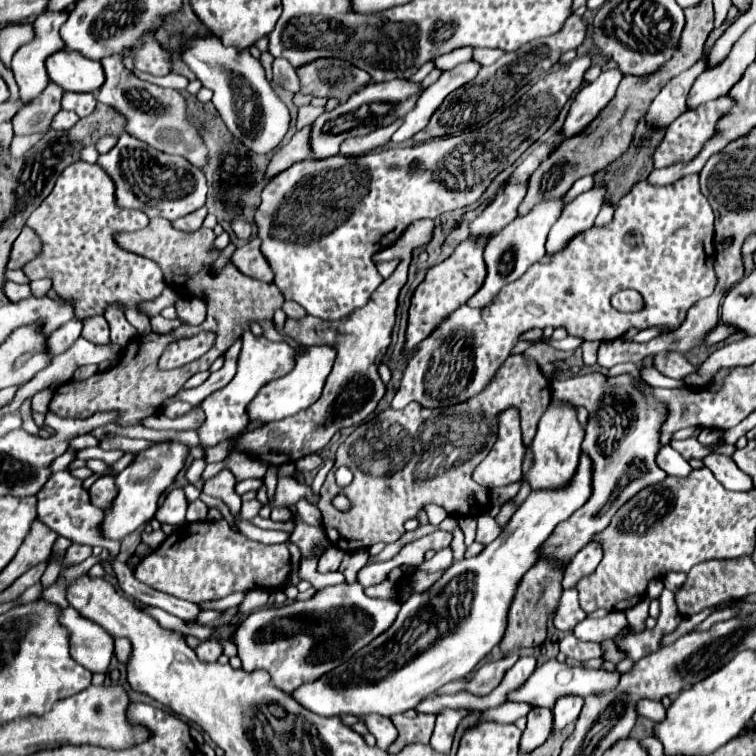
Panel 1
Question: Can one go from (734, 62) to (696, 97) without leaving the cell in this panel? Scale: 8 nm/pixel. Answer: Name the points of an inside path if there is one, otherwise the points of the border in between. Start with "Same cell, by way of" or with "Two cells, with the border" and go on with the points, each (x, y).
Same cell, by way of (718, 79)

